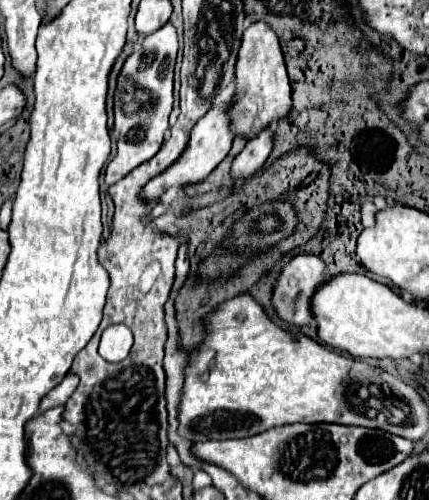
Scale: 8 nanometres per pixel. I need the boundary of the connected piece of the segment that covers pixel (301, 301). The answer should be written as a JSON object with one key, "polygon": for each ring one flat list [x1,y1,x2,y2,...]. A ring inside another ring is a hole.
{"polygon":[[298,255,282,271,276,289,274,305,278,315,294,325,310,325,314,317,310,315,310,299,314,291,326,283,330,275,326,273,326,263,316,255]]}

